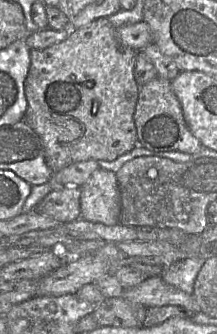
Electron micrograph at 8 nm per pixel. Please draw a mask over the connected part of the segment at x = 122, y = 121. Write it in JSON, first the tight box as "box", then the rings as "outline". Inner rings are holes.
{"box":[24,18,140,173],"outline":[[[99,18],[82,28],[71,29],[70,35],[60,43],[54,44],[43,50],[34,49],[30,51],[30,69],[25,80],[25,95],[28,107],[24,119],[41,138],[45,149],[46,163],[53,173],[76,162],[87,160],[113,161],[138,145],[134,121],[134,113],[140,91],[140,85],[135,79],[135,66],[138,51],[121,42],[117,29],[118,28],[115,28],[111,24],[108,18]]]}

